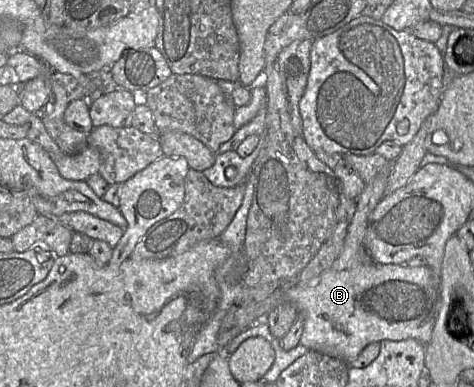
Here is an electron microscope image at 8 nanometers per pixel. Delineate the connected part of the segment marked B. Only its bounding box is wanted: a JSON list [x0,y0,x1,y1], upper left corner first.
[284,163,440,366]

